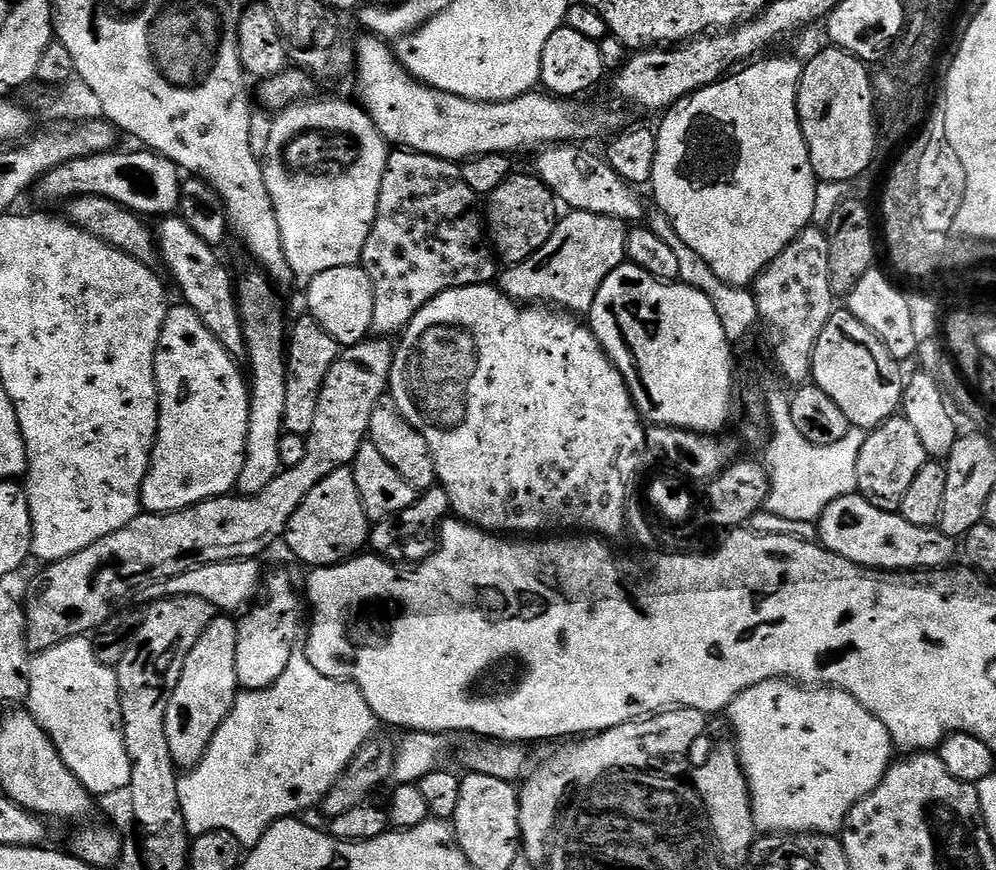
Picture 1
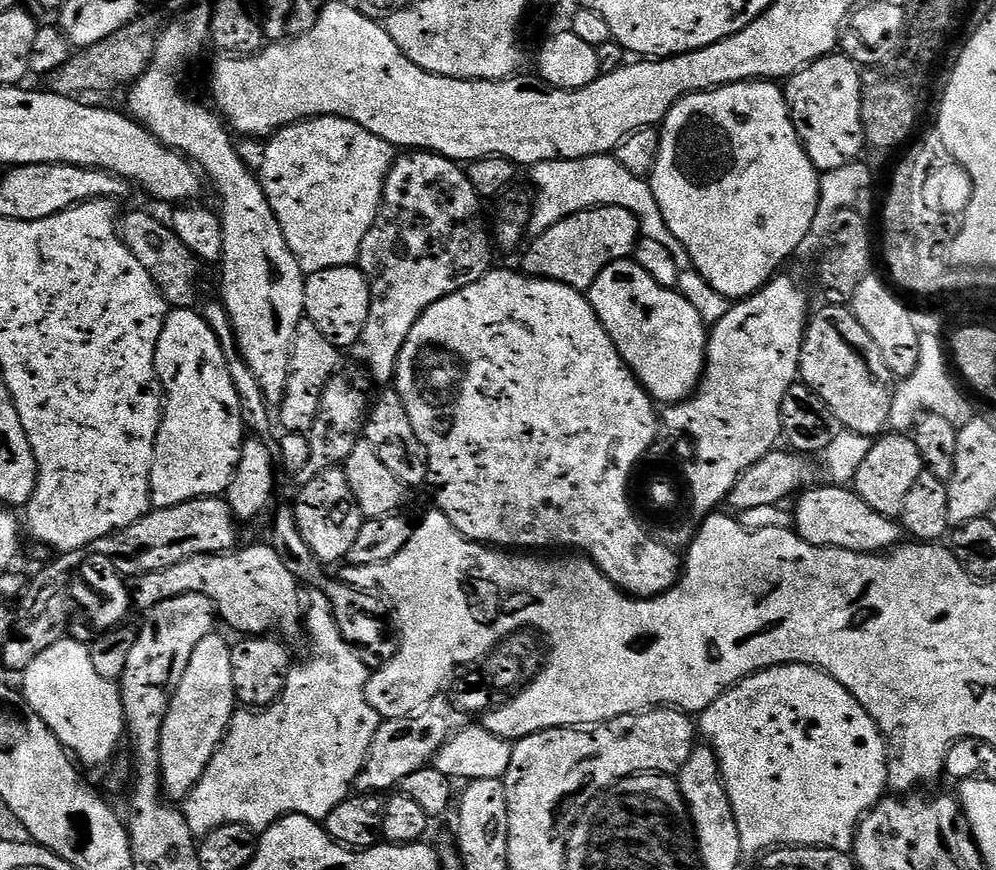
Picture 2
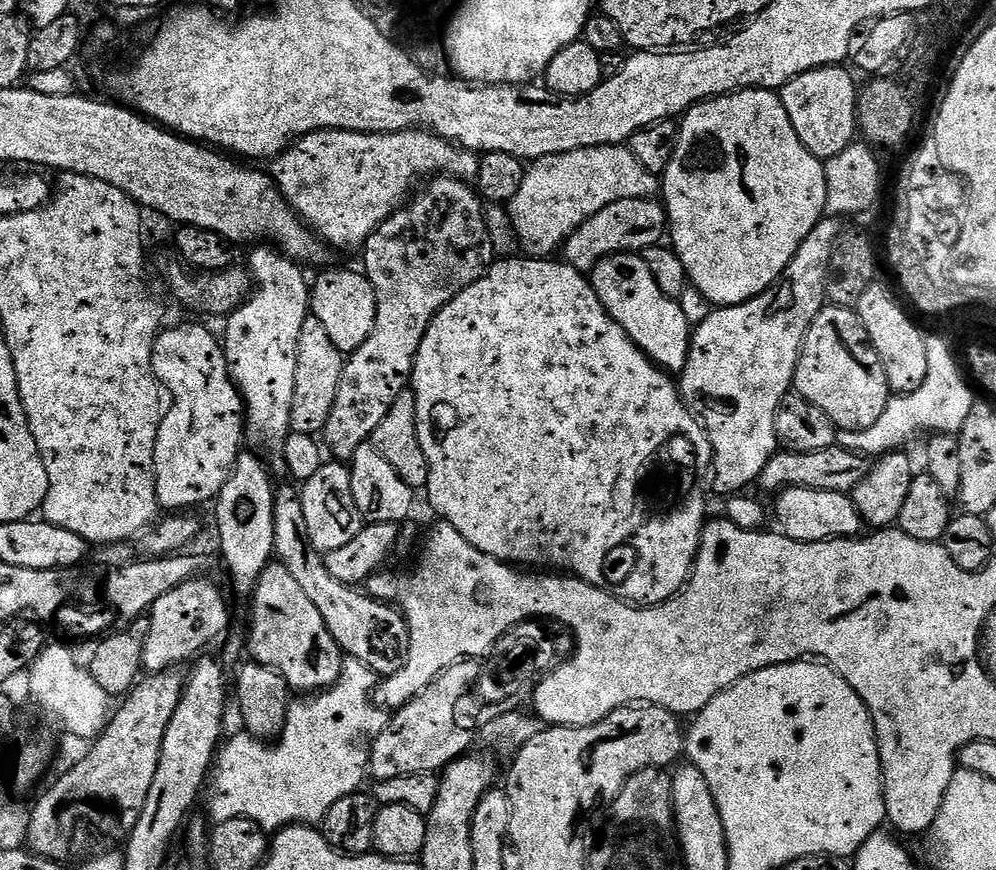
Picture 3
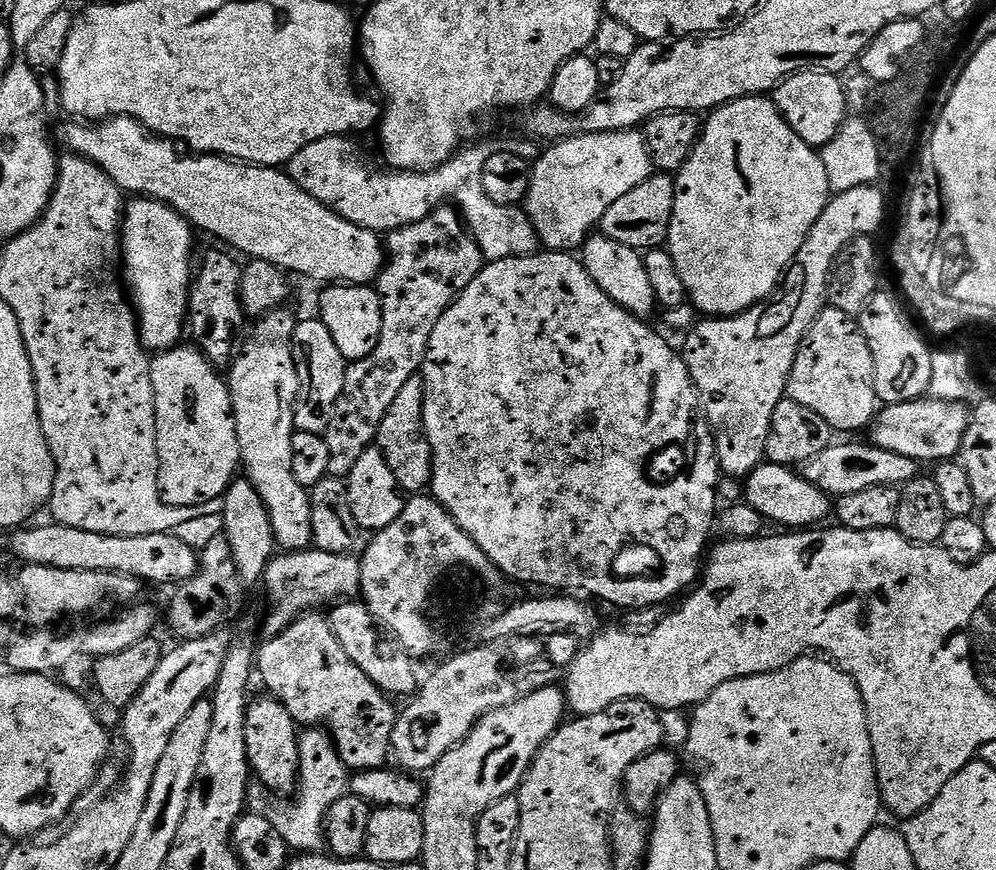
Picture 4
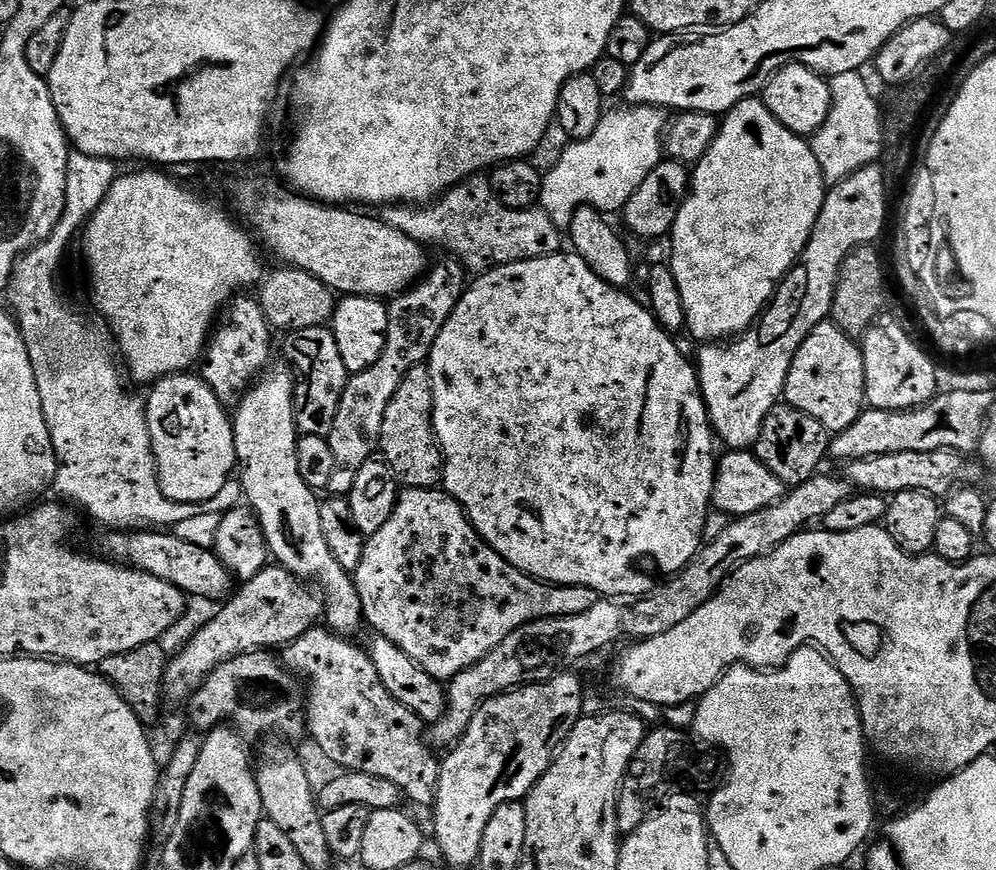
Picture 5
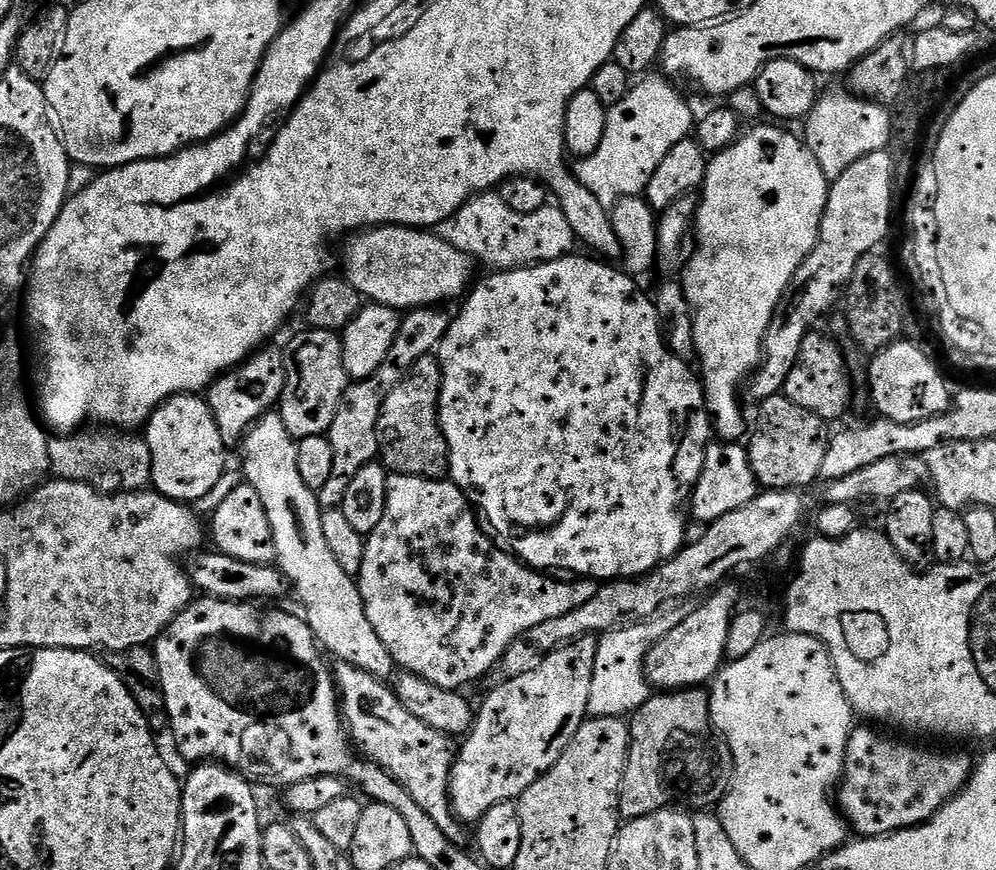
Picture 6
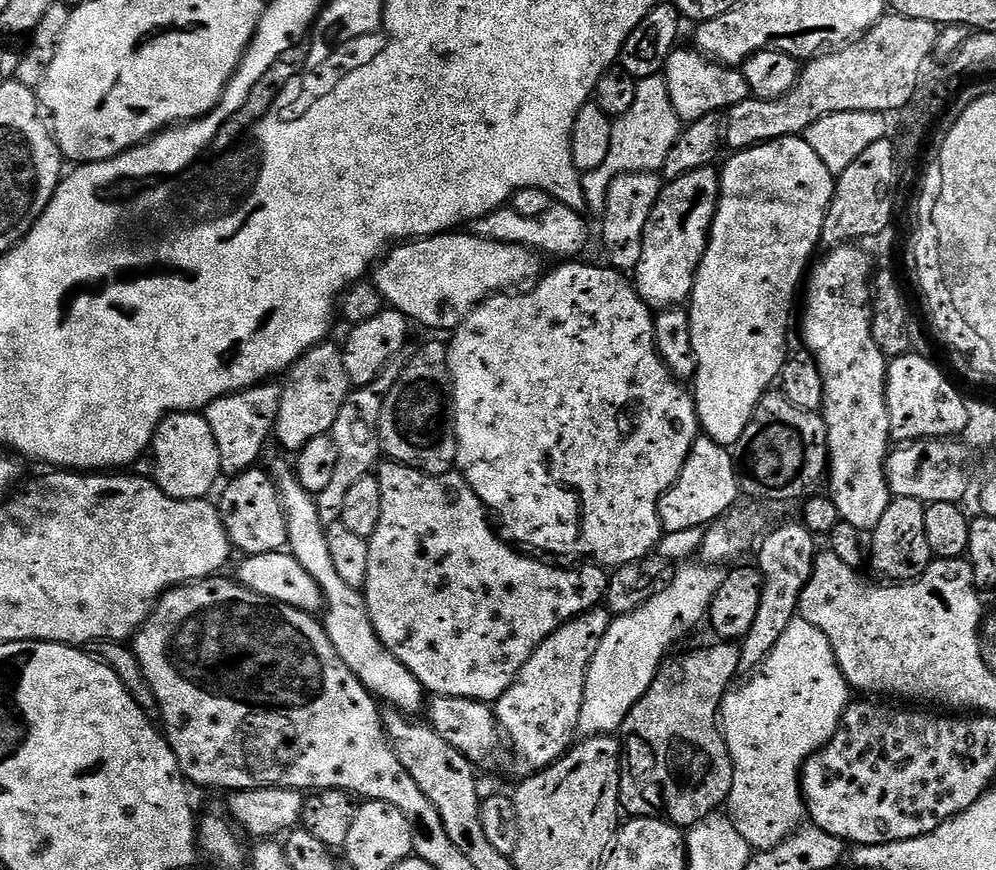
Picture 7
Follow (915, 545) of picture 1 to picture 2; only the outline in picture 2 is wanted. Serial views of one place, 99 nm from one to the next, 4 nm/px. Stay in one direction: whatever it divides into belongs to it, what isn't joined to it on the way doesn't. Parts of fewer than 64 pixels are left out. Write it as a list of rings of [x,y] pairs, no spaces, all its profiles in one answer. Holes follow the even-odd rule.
[[[822,487],[807,489],[795,501],[794,531],[803,540],[819,548],[841,548],[855,552],[887,552],[901,543],[899,523],[891,516],[878,514],[878,510],[870,510],[870,506],[866,506],[866,502],[862,502],[860,495],[851,487]]]

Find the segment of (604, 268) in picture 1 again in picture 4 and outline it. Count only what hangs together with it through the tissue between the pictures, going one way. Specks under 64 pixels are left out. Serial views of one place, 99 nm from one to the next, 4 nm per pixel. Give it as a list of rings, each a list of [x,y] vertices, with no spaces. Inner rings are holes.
[[[654,174],[642,182],[642,186],[634,186],[630,194],[618,198],[610,210],[600,219],[599,235],[610,238],[614,242],[622,242],[622,246],[630,246],[637,250],[661,247],[667,241],[670,222],[674,214],[674,194],[676,181],[668,174]]]

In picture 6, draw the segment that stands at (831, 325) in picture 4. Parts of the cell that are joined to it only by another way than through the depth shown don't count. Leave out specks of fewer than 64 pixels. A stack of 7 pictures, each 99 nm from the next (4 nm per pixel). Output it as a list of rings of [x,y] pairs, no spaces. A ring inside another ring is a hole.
[[[820,330],[809,332],[802,342],[802,350],[798,350],[798,362],[794,362],[794,370],[790,370],[782,394],[790,398],[790,402],[802,406],[802,410],[810,410],[810,414],[818,414],[818,418],[835,422],[852,400],[852,380],[839,346]]]

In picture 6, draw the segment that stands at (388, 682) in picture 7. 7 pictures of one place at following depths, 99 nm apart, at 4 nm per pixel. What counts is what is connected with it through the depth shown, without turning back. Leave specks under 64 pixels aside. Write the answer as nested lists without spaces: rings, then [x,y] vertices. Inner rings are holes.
[[[278,414],[263,416],[242,441],[243,479],[258,490],[262,506],[266,506],[266,518],[270,518],[272,541],[276,547],[275,563],[291,591],[292,588],[296,591],[304,607],[302,615],[321,649],[325,653],[333,652],[339,663],[358,666],[358,670],[366,670],[366,674],[387,681],[393,675],[392,655],[382,638],[378,638],[374,626],[370,626],[370,618],[366,618],[359,583],[338,566],[326,543],[322,534],[320,498],[302,482],[302,474],[298,474],[296,446],[297,441],[288,433],[286,422]]]

